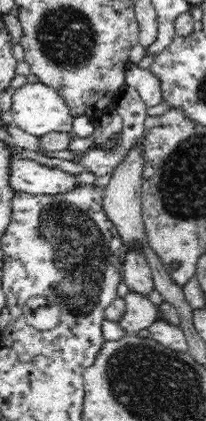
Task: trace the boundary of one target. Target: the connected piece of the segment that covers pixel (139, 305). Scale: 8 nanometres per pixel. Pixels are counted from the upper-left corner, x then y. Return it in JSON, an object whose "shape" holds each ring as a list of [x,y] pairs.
{"shape":[[[129,292],[125,297],[126,309],[118,324],[126,335],[137,334],[159,320],[159,307],[147,296]]]}

